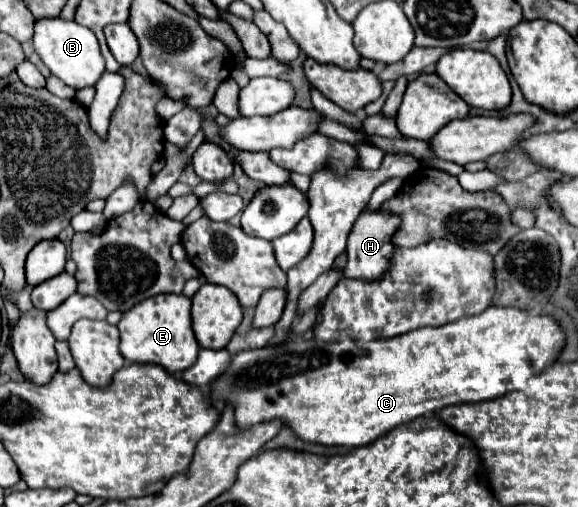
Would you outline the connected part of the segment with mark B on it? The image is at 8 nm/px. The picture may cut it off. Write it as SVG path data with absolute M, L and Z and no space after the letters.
M63 18L35 20L33 46L35 52L41 56L41 60L45 62L45 66L51 70L51 74L61 78L67 86L75 90L85 86L95 86L99 76L105 72L105 62L99 52L95 34L85 26L79 26L75 20L63 20Z

